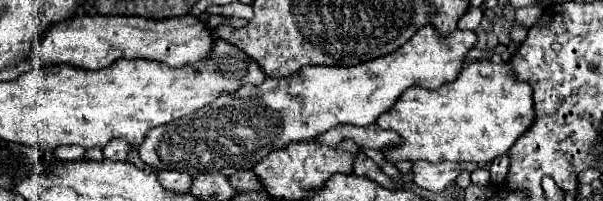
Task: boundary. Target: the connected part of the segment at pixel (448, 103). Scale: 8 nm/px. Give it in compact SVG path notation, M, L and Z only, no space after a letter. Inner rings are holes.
M476 60L466 64L454 82L438 90L412 86L404 90L398 102L384 112L376 124L402 136L402 144L384 152L386 160L428 160L428 162L474 162L486 166L510 152L514 142L532 126L534 104L532 86L516 78L510 62L494 64Z

